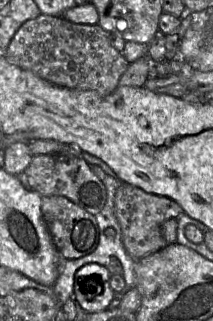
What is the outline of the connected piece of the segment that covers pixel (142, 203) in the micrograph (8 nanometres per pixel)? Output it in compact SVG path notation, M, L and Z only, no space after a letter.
M122 182L115 193L115 214L121 227L125 250L135 261L139 261L168 245L161 232L161 225L170 219L178 220L184 211L176 201L166 196L147 193L137 186Z

